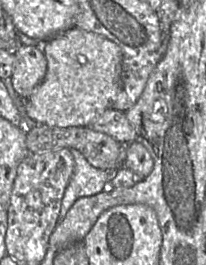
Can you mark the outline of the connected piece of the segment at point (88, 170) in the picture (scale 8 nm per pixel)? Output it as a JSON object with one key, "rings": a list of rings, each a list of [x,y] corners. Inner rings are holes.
{"rings":[[[70,149],[74,157],[74,171],[62,199],[58,223],[61,222],[73,204],[82,197],[102,192],[109,186],[111,173],[93,167],[77,149]]]}

